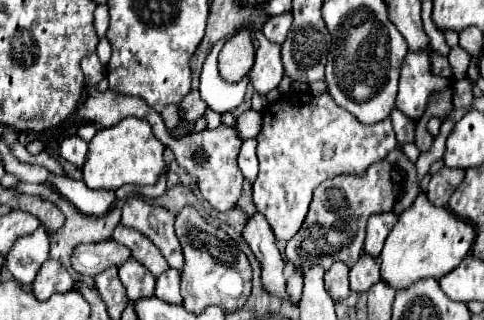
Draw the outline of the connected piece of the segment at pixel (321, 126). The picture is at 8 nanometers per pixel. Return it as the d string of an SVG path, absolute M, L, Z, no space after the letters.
M309 92L283 94L279 100L269 104L263 110L263 124L257 134L257 142L259 142L257 144L259 174L253 182L253 202L257 212L261 212L267 218L275 238L283 242L291 240L299 232L307 216L313 190L323 180L339 174L363 176L371 164L383 160L397 146L397 138L389 118L375 126L363 126L355 116L351 116L347 110L337 106L329 94L313 96Z

